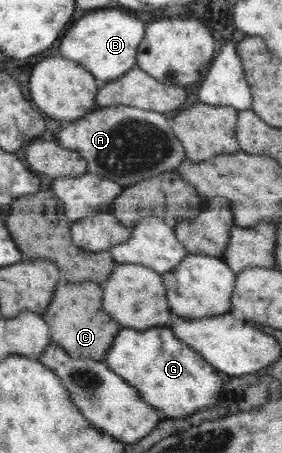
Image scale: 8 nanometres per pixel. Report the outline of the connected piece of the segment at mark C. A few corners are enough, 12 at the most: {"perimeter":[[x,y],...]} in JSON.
{"perimeter":[[58,282],[41,315],[52,342],[104,362],[122,326],[101,285]]}

